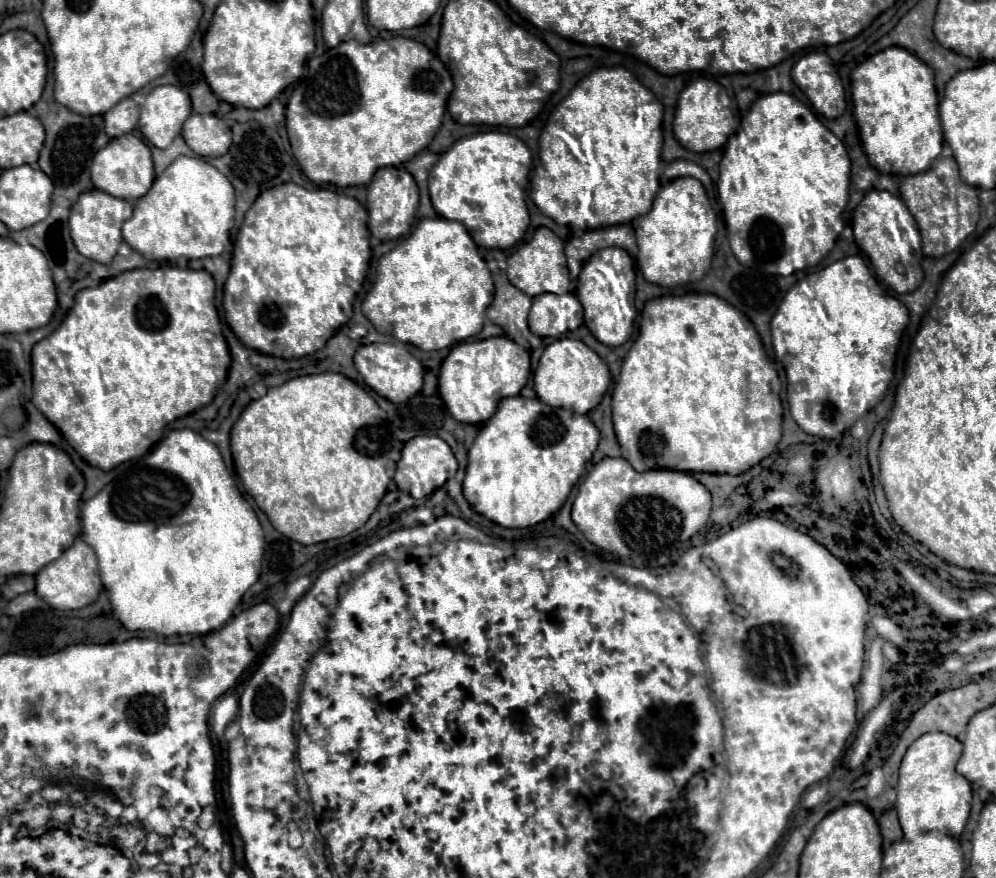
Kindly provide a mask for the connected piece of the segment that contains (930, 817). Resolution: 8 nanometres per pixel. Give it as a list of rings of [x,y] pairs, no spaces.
[[[925,733],[907,749],[899,769],[895,801],[899,823],[907,841],[921,831],[939,831],[949,837],[959,837],[965,829],[971,811],[972,787],[963,775],[955,771],[961,751],[963,745],[945,733]]]

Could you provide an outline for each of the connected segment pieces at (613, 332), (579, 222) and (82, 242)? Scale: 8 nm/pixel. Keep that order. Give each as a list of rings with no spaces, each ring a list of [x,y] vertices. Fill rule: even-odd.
[[[607,247],[593,253],[579,275],[577,297],[585,309],[585,325],[607,347],[619,347],[630,339],[638,311],[635,307],[635,264],[625,249]]]
[[[621,66],[615,69],[603,67],[589,73],[575,85],[575,89],[555,109],[554,120],[555,117],[557,121],[546,124],[539,137],[541,165],[534,168],[531,177],[531,199],[539,211],[555,219],[559,225],[579,227],[583,231],[631,223],[635,217],[649,213],[659,189],[663,145],[663,105],[655,99],[655,95],[627,69]]]
[[[99,189],[81,193],[77,203],[71,207],[71,217],[69,217],[71,237],[73,237],[79,253],[83,253],[85,257],[89,257],[93,261],[105,263],[105,265],[111,263],[111,259],[115,257],[115,253],[123,241],[121,225],[131,217],[131,213],[133,213],[133,207],[125,199],[117,199]]]

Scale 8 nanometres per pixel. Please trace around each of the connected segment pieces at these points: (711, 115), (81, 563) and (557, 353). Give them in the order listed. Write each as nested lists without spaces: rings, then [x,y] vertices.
[[[697,79],[681,91],[673,131],[677,141],[695,153],[721,149],[735,131],[734,114],[731,110],[731,100],[725,89],[713,79]]]
[[[75,539],[75,543],[63,551],[63,555],[51,565],[45,565],[37,575],[35,575],[35,593],[49,603],[53,609],[81,609],[89,603],[93,603],[101,591],[101,579],[99,579],[99,567],[97,567],[97,557],[95,551],[83,541]]]
[[[563,337],[545,347],[539,359],[539,367],[533,375],[533,383],[535,393],[543,403],[585,415],[593,407],[597,407],[599,401],[603,399],[603,393],[611,383],[611,375],[609,367],[601,361],[601,357],[593,349],[589,349],[583,341]]]

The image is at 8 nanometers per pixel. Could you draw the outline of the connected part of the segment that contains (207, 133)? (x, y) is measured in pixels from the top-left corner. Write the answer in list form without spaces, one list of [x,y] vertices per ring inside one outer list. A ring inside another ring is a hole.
[[[193,113],[183,123],[183,139],[199,157],[221,157],[231,147],[231,129],[217,115]]]

